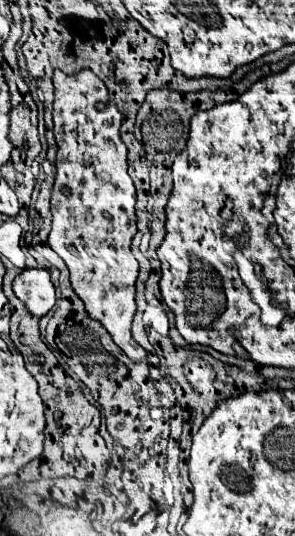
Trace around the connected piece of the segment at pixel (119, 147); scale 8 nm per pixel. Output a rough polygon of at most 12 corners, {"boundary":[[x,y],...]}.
{"boundary":[[54,71],[48,245],[132,359],[136,189],[122,115]]}

